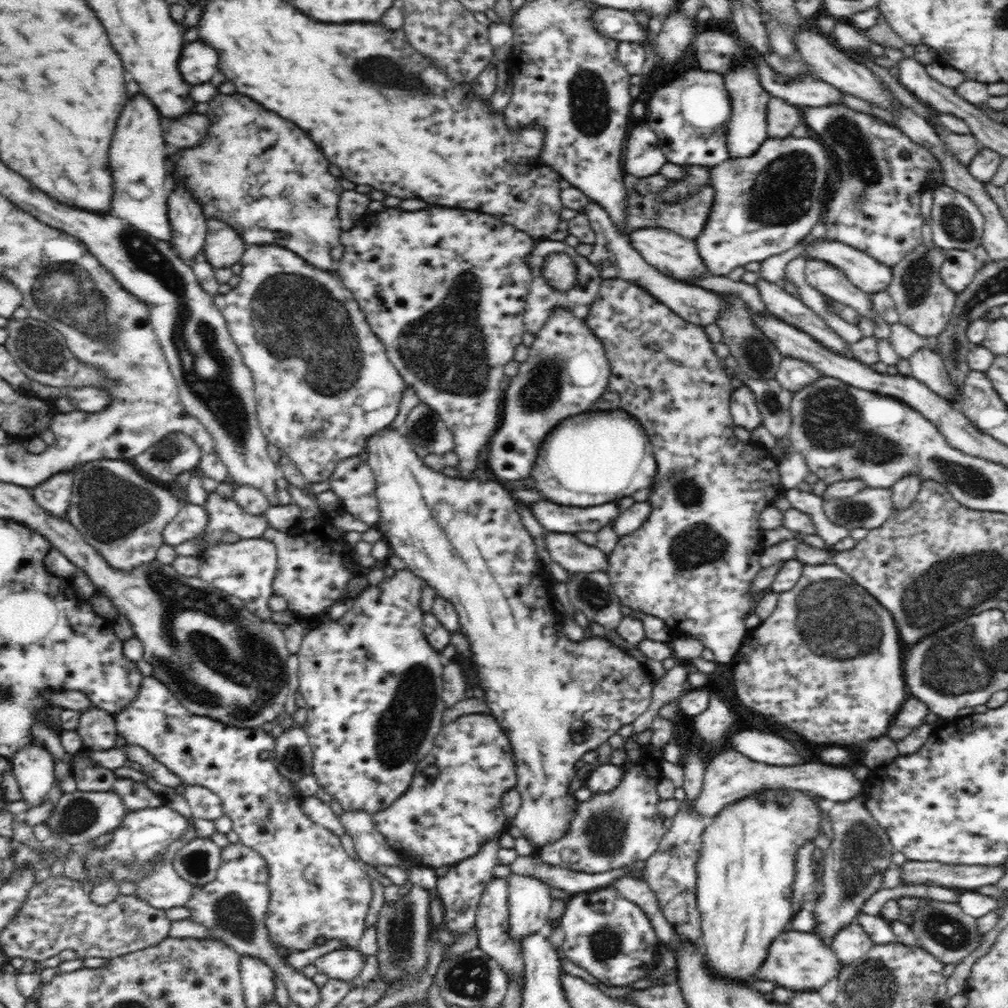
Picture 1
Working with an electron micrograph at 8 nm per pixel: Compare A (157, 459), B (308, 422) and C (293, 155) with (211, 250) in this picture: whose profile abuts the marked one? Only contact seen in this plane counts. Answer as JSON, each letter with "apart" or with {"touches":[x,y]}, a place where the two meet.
{"A":"apart","B":{"touches":[242,254]},"C":{"touches":[231,228]}}

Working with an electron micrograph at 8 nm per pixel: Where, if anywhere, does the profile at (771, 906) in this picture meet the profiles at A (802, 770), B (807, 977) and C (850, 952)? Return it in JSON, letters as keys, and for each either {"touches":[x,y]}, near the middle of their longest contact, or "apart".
{"A":{"touches":[734,801]},"B":{"touches":[767,953]},"C":"apart"}

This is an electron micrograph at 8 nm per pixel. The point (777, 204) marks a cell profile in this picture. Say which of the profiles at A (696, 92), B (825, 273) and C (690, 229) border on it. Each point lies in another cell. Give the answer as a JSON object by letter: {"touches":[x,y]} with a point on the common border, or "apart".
{"A":{"touches":[719,163]},"B":"apart","C":{"touches":[709,211]}}

